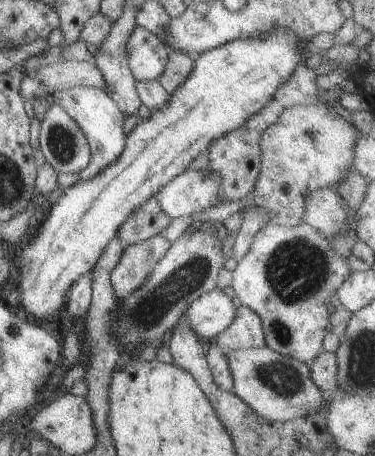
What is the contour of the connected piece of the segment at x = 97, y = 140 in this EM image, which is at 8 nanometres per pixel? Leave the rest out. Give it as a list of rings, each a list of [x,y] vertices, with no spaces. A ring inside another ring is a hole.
[[[68,87],[52,93],[54,102],[70,118],[73,118],[80,130],[85,134],[87,145],[89,146],[88,164],[80,170],[78,181],[86,180],[96,176],[98,172],[104,170],[107,164],[110,164],[124,146],[125,134],[122,129],[124,120],[123,112],[118,105],[102,89],[94,87]]]

